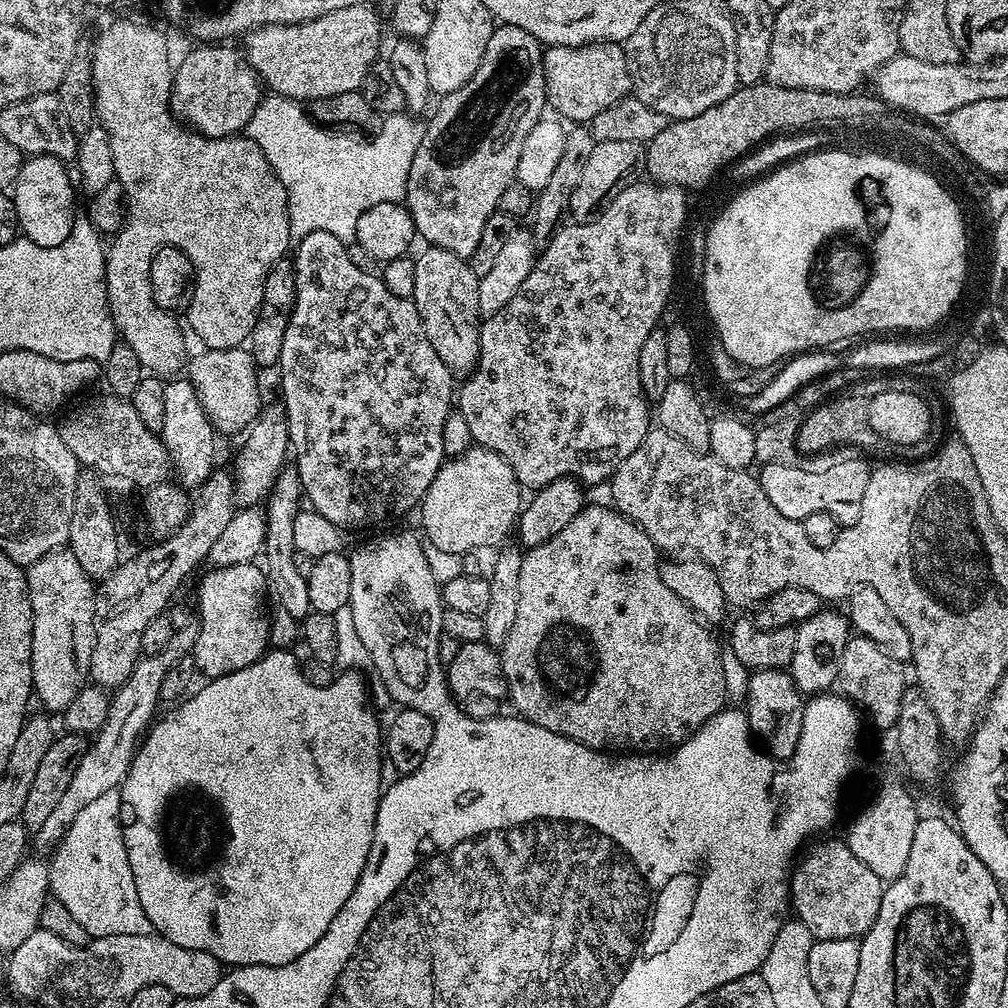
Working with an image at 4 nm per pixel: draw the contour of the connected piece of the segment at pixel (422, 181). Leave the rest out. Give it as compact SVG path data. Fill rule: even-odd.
M500 24L493 27L490 34L490 42L486 42L486 54L482 54L482 62L478 70L462 85L458 90L449 92L439 97L440 105L436 108L436 113L429 118L428 124L423 125L424 133L420 139L418 150L414 154L414 162L410 162L410 174L408 175L408 195L406 197L406 207L412 215L412 221L416 227L419 239L425 245L450 250L450 254L458 254L465 258L470 258L474 254L474 246L478 246L478 238L482 238L482 226L486 226L486 218L494 214L500 207L500 199L508 192L508 187L516 180L518 170L518 158L522 158L522 146L526 142L526 134L534 130L534 126L540 121L541 116L545 115L546 105L548 104L548 94L546 78L543 74L543 60L545 49L540 41L534 38L534 34L526 34L522 26L510 26Z

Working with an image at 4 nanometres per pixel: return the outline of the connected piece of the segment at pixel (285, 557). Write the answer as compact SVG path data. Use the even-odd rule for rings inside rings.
M285 466L278 474L271 492L266 498L266 527L264 529L264 547L262 560L266 565L266 584L276 595L276 604L286 614L293 616L297 622L303 621L308 615L308 578L302 577L294 563L296 548L294 544L294 520L302 509L302 489L300 475L295 466Z

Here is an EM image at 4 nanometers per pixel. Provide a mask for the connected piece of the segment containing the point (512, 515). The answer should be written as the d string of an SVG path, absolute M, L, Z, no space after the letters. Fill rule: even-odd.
M470 447L461 456L445 459L434 482L430 482L424 499L419 503L422 510L423 535L430 542L434 542L434 546L461 554L475 553L481 550L480 548L490 547L491 544L503 545L509 539L508 531L511 528L513 531L518 524L518 517L522 511L520 492L522 493L522 486L516 481L514 470L500 455L489 448Z

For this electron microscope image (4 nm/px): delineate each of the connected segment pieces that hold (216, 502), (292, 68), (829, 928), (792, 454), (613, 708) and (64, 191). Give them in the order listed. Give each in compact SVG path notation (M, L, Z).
M213 471L208 481L200 485L191 501L188 521L173 536L152 542L145 552L138 553L133 560L125 559L116 565L109 576L104 577L94 596L96 602L94 646L90 654L90 680L93 685L105 690L117 690L130 678L134 666L142 655L140 647L146 626L159 616L165 615L168 605L173 603L175 596L172 595L175 594L176 587L183 582L184 576L190 575L200 563L205 563L208 560L210 546L214 546L214 542L218 542L218 538L222 538L222 530L226 530L226 526L230 526L230 518L235 516L237 511L236 485L233 473L231 471Z
M357 2L354 6L342 6L342 10L301 24L267 24L254 28L244 33L242 51L269 93L311 102L330 98L330 94L355 92L363 89L370 66L381 55L381 13L372 4Z
M820 838L815 841L816 845L812 848L812 853L799 864L793 867L790 872L790 908L794 913L795 919L801 920L806 926L806 930L810 930L813 941L817 940L833 940L834 938L850 938L855 940L857 938L863 938L870 930L870 926L874 926L874 918L878 918L879 907L882 904L882 898L884 897L885 883L882 879L874 874L874 870L870 870L870 866L866 866L866 862L862 862L862 858L855 856L853 852L848 849L847 843L843 839L840 840L824 840L828 838Z
M837 366L832 372L819 376L797 389L792 396L782 401L780 405L763 413L760 421L754 424L754 454L761 465L766 464L794 464L799 465L802 460L801 453L796 450L798 430L802 430L802 422L806 422L808 415L816 409L818 404L824 403L833 394L844 390L844 380L851 380L856 384L861 379L862 372L858 368Z
M584 507L574 518L574 522L562 526L554 538L538 546L527 549L521 558L519 574L518 612L509 636L499 649L500 661L504 667L504 677L508 683L507 699L512 700L515 715L529 720L559 736L570 738L597 750L619 750L624 754L660 754L671 750L690 738L711 716L716 716L728 700L726 678L722 678L719 662L720 645L717 638L708 633L709 625L688 607L660 577L661 561L656 561L656 543L615 507Z
M38 155L25 159L22 170L12 187L15 202L16 221L21 233L38 246L60 246L69 237L72 221L75 217L74 192L66 172L67 165L56 156Z

